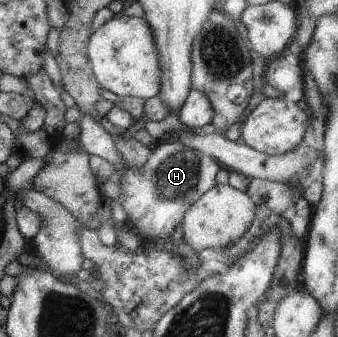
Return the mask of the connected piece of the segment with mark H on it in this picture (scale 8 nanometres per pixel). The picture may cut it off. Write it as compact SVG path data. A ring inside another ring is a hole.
M81 114L81 143L89 155L99 155L113 163L115 171L110 178L120 183L121 196L118 202L127 214L130 229L143 239L159 239L167 245L171 233L184 220L189 206L217 184L215 175L223 167L215 158L170 138L157 141L145 163L130 166L114 144L113 135L91 116Z

